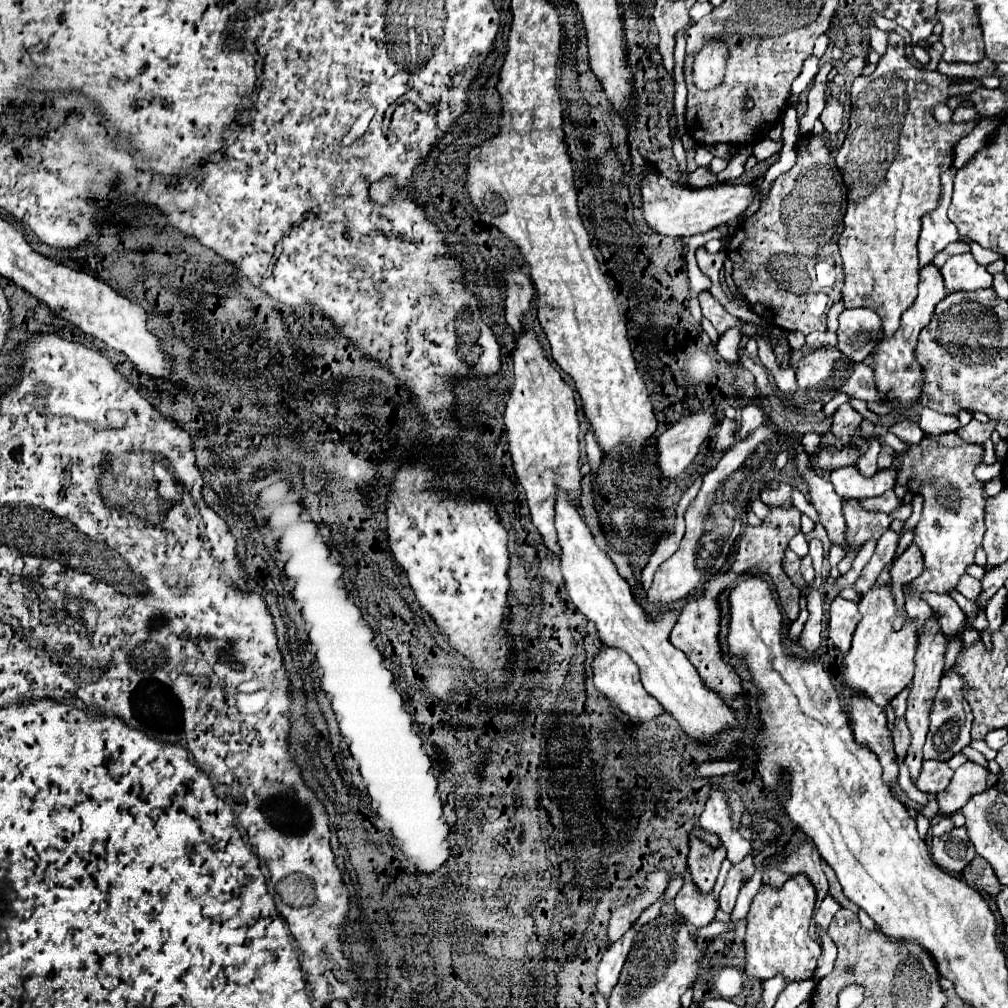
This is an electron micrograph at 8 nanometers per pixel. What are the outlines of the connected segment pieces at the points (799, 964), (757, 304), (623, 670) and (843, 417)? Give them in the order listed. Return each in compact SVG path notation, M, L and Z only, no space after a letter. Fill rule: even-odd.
M805 876L789 878L779 890L763 884L747 914L745 974L759 982L765 982L773 976L783 976L785 984L813 978L817 970L817 958L821 954L819 942L809 938L813 908L815 888Z
M805 134L797 142L797 162L795 166L773 180L767 196L761 202L761 208L743 218L739 232L729 238L725 252L733 262L733 282L743 300L751 310L777 328L787 332L799 330L809 334L813 330L827 330L825 314L827 310L841 300L843 288L843 262L837 250L837 238L843 232L843 212L847 208L845 184L835 158L831 156L825 138L819 134Z
M607 646L601 648L601 652L593 662L593 682L597 690L603 692L611 700L611 704L617 706L623 714L627 714L633 722L649 722L663 714L661 704L645 692L635 662L625 652L619 652L619 648L607 648Z
M843 404L835 410L833 422L831 422L831 432L839 440L839 444L847 444L857 436L857 428L861 426L863 416L853 410L851 404Z

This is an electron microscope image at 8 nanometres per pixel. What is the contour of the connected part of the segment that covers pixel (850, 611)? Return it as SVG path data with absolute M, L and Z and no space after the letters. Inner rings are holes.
M837 596L831 602L829 608L829 638L835 642L835 646L847 654L851 648L851 636L861 620L859 608L855 602L849 602L841 596Z

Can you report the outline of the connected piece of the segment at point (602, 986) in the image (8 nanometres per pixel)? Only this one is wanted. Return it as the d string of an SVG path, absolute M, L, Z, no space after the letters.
M631 928L629 932L625 932L625 936L621 940L617 940L615 944L609 946L609 950L605 952L601 964L599 964L599 972L597 972L597 988L599 988L599 994L609 1000L611 996L611 990L615 988L617 980L619 980L619 972L623 968L623 962L627 958L627 952L631 948L631 942L633 942L633 936L635 936L635 930Z

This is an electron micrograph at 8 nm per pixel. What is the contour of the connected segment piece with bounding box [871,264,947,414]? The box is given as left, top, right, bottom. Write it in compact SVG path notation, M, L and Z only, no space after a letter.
M929 264L927 268L921 270L919 296L915 298L915 302L911 304L911 308L903 314L899 330L891 338L879 340L875 352L871 352L871 364L873 364L873 372L875 372L875 384L877 384L879 394L883 396L881 402L887 400L891 412L895 412L895 414L907 414L909 408L921 400L923 374L921 374L919 362L915 360L917 338L919 338L919 332L931 322L935 306L945 296L947 296L947 290L945 290L945 284L943 284L943 276L941 276L939 268L935 268L933 264Z

